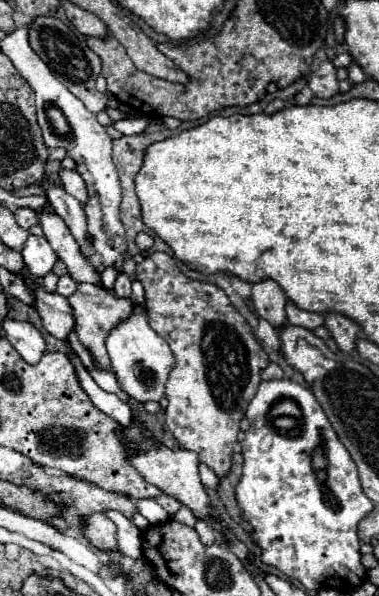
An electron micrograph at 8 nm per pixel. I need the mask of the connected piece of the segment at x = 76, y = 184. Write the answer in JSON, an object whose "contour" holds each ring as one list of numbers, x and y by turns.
{"contour":[[61,170,61,182,67,194,71,194,73,198,77,198,83,206,83,202,87,202,87,190,83,190,83,178,79,178,77,172,71,170]]}

